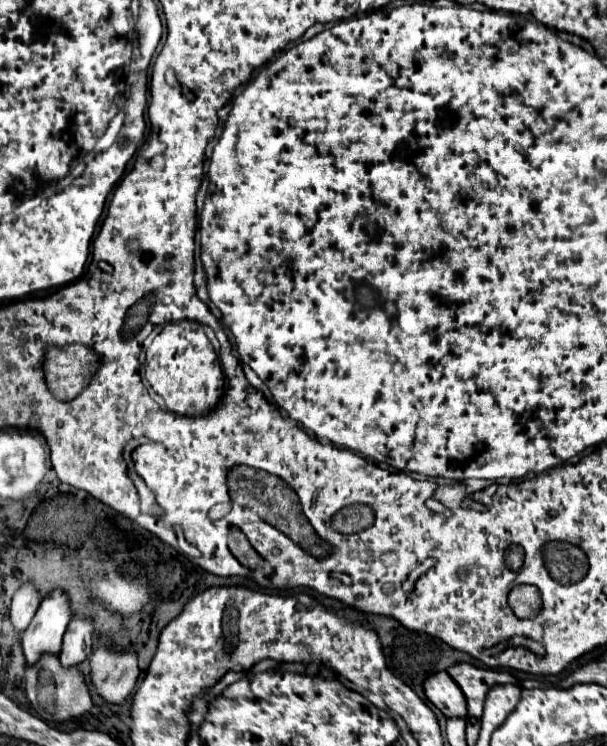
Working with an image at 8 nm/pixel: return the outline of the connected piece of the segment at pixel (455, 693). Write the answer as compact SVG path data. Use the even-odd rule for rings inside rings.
M446 671L434 673L424 681L426 697L446 715L446 717L464 717L466 715L466 701L460 687L448 677Z

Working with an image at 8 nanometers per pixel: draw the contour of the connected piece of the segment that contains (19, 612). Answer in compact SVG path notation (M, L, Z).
M24 583L14 593L12 605L10 605L10 621L16 631L24 631L30 625L36 609L40 605L40 599L42 597L40 597L38 589L34 587L34 583Z

